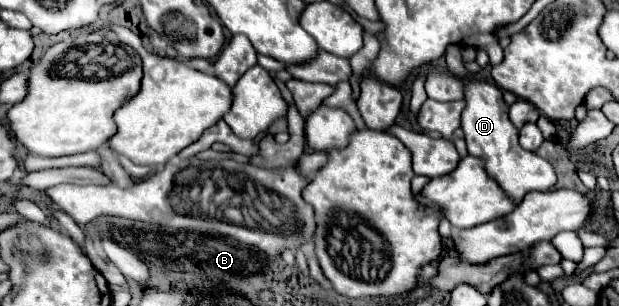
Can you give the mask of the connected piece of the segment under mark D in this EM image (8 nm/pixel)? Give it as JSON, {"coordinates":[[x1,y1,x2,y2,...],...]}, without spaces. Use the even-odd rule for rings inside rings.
{"coordinates":[[448,46,446,48,446,64,448,70,466,80,466,108,462,112,462,130,464,130,464,138,468,144,468,152,470,156,482,158,484,160,484,170,490,178,494,178,500,188,504,188,504,192,516,202,520,204,524,194,532,192,532,190,550,190,556,184,556,174,554,168,548,160,540,158,534,152,522,150,522,146,518,144,518,130,514,128,514,124,508,120,508,104,502,98,502,90,496,84,484,80,475,79,470,72,466,72,462,56,460,56,460,46]]}

